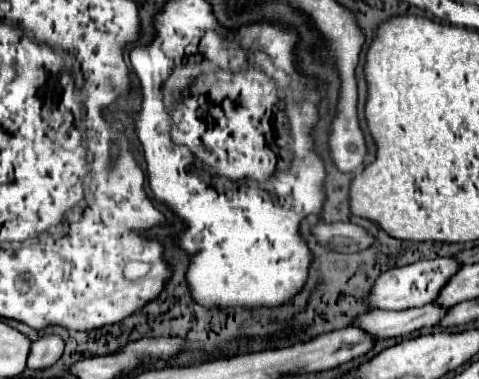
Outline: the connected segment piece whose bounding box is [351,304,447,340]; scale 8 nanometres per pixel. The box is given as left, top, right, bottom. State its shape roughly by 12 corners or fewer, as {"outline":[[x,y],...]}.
{"outline":[[437,304],[401,312],[369,310],[351,326],[375,340],[435,326]]}

